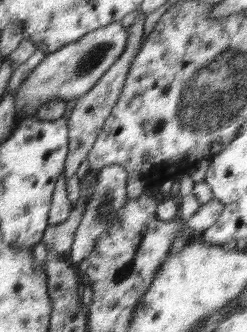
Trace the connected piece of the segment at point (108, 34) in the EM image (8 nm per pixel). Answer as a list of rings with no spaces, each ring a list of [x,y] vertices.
[[[113,23],[103,29],[89,33],[80,41],[67,45],[53,54],[47,54],[22,83],[16,94],[16,107],[19,118],[29,118],[40,112],[49,101],[63,99],[67,102],[73,98],[84,97],[97,87],[100,80],[124,56],[130,41],[130,30],[122,23]]]

